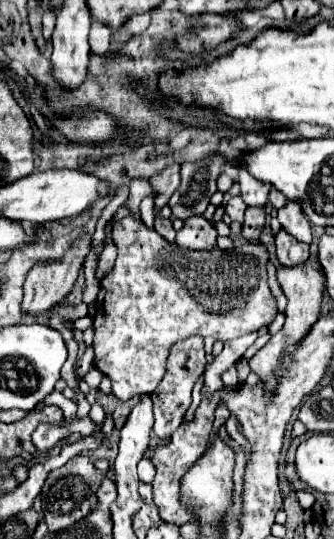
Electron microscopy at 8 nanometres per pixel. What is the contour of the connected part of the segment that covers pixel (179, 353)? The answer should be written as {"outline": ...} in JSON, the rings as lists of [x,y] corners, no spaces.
{"outline":[[[192,336],[192,338],[180,340],[172,346],[170,356],[168,356],[168,370],[166,370],[162,382],[158,384],[158,388],[154,390],[154,394],[150,394],[150,398],[154,402],[154,434],[162,442],[166,442],[170,438],[170,434],[180,426],[182,416],[192,402],[192,388],[196,386],[196,382],[200,380],[204,370],[206,370],[206,356],[204,356],[202,338]]]}

